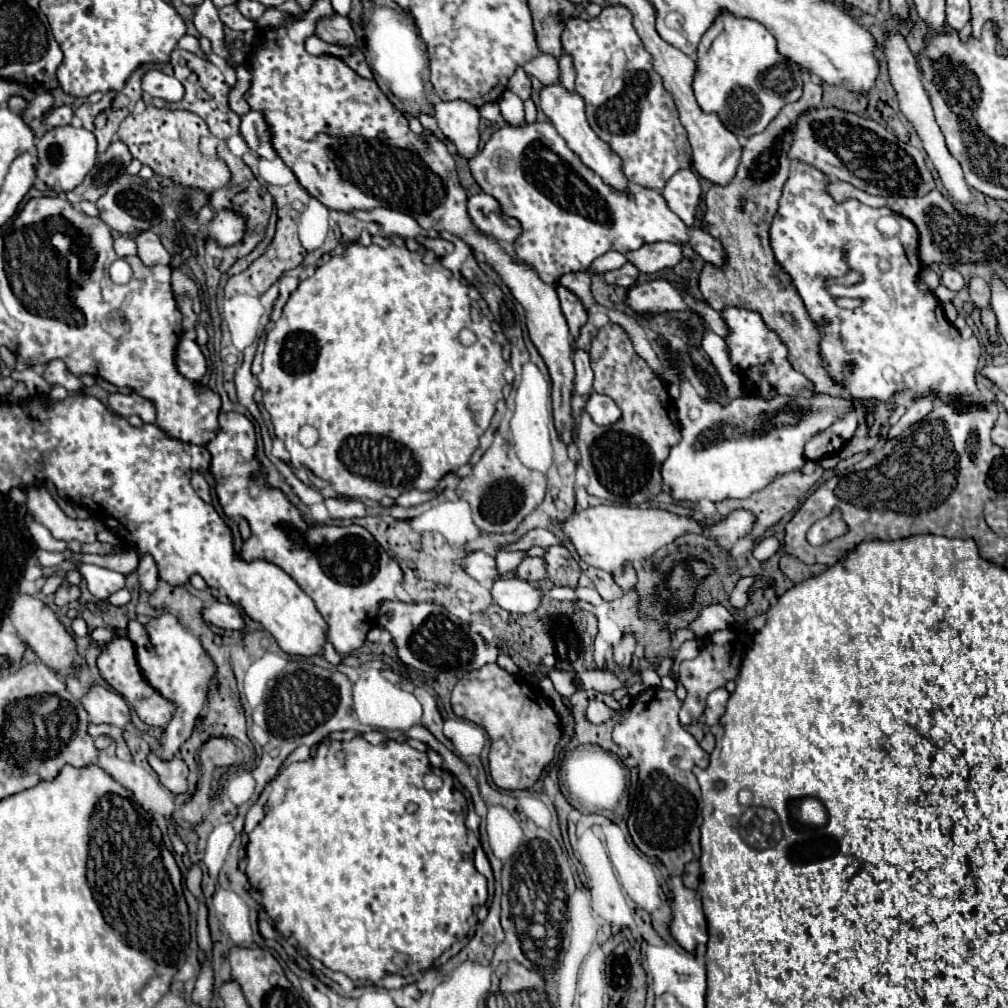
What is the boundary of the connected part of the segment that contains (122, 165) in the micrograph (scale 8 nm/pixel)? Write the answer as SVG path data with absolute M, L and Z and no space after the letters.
M115 140L111 142L111 146L105 150L105 154L99 158L97 166L85 176L85 180L81 182L81 186L77 186L75 190L71 190L67 194L71 204L79 204L81 200L89 200L89 202L97 202L109 188L109 184L119 178L121 174L125 174L127 166L131 164L133 156L127 148L125 142Z

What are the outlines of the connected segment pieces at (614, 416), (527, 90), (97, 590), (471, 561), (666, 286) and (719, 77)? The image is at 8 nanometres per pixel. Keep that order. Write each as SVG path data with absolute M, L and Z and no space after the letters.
M591 394L591 400L587 400L585 410L591 414L593 422L599 426L611 426L621 418L621 410L605 394Z
M517 68L515 74L509 78L507 90L511 90L513 94L517 94L521 100L527 100L527 98L531 96L531 80L529 80L529 76L525 74L523 68Z
M81 564L79 572L87 580L87 588L97 600L107 600L111 594L125 588L125 576L119 572L99 568L93 564Z
M471 552L463 558L463 568L469 572L469 576L473 576L477 582L495 582L499 578L515 578L515 570L507 572L507 574L499 574L497 572L497 564L493 556L487 556L485 552Z
M649 280L641 286L631 286L627 294L627 304L641 314L689 310L681 292L669 280Z
M723 14L697 48L697 70L693 76L697 104L703 112L717 114L735 136L747 138L763 132L785 104L801 98L801 72L795 64L787 62L787 58L779 56L775 38L763 24Z

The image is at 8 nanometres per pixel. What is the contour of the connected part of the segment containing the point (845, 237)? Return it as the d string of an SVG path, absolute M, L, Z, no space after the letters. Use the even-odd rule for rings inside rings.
M799 164L797 170L791 172L787 184L783 186L777 214L771 222L771 248L775 260L779 260L785 272L793 278L793 284L803 298L809 316L821 330L821 356L827 372L831 372L835 380L843 380L843 384L847 384L847 392L853 398L893 400L899 394L911 392L915 400L931 394L939 400L949 400L953 408L985 406L989 400L975 386L975 370L981 354L977 338L973 336L971 342L963 340L957 328L945 318L941 302L933 294L923 294L917 288L917 276L921 270L917 254L917 228L911 224L911 220L893 214L889 208L871 208L859 200L845 200L835 204L835 200L831 200L823 188L827 188L827 178L813 166ZM887 214L895 216L901 224L901 230L891 238L885 238L877 230L877 220ZM881 258L885 258L891 266L887 272L879 270ZM847 270L859 270L865 280L851 288L839 284L825 286L827 278L839 278ZM837 298L861 298L863 306L845 310L837 306Z

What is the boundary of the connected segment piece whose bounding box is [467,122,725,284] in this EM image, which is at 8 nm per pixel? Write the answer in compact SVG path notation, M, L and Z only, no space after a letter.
M551 122L543 124L523 124L523 126L503 126L499 128L483 150L479 150L473 158L467 160L473 180L481 186L485 194L491 194L505 216L519 220L521 234L513 240L513 252L523 262L531 264L539 278L547 284L555 284L561 274L567 272L587 272L591 262L609 250L617 250L627 254L631 250L641 248L651 242L673 242L673 244L691 244L693 252L697 252L705 264L715 268L723 268L725 250L717 238L713 238L705 228L689 228L683 220L673 214L667 204L663 204L663 196L655 190L641 188L635 194L619 194L613 188L607 188L595 172L581 164L579 156L567 148L567 142L555 132Z

